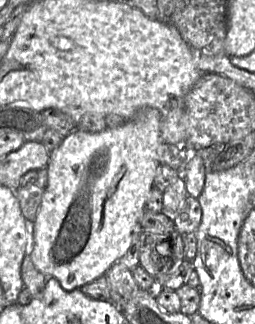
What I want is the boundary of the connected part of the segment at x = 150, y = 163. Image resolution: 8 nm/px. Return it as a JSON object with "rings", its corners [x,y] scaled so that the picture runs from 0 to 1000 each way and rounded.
{"rings":[[[561,336],[529,364],[498,370],[490,383],[451,395],[420,395],[388,410],[345,410],[314,398],[251,423],[231,460],[200,481],[184,512],[188,559],[173,580],[161,639],[129,698],[129,769],[118,784],[122,802],[137,824],[165,840],[184,858],[216,858],[239,886],[259,898],[314,892],[333,877],[361,870],[400,852],[424,830],[471,796],[502,769],[522,710],[573,651],[573,623],[600,583],[604,552],[627,512],[620,494],[620,454],[647,441],[631,432],[627,417],[627,346],[612,336]]]}

